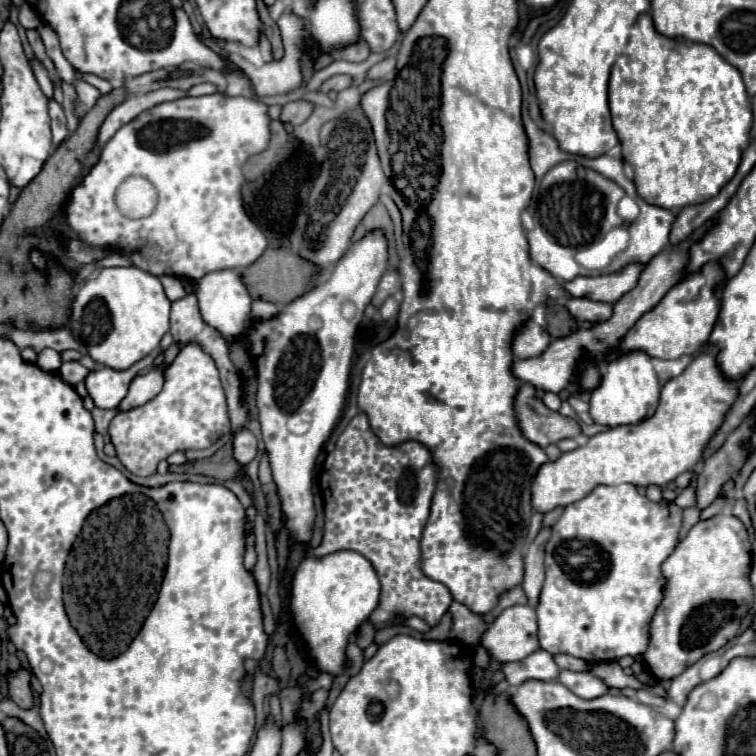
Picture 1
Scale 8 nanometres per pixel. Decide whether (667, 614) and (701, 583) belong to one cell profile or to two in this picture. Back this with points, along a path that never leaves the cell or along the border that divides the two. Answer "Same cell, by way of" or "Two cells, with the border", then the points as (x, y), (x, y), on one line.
Same cell, by way of (685, 601)

